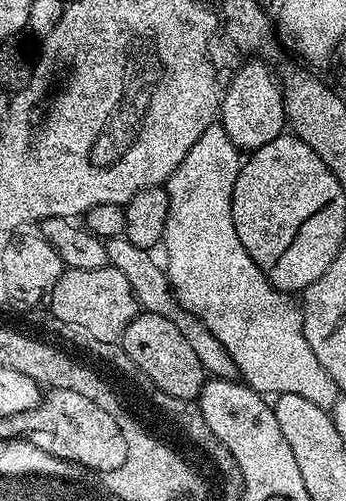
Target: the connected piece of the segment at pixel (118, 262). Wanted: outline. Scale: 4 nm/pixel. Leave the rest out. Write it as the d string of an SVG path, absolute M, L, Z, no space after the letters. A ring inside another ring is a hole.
M123 236L108 239L105 242L105 251L111 265L119 272L123 272L123 276L127 276L127 284L131 284L131 288L135 292L138 307L146 314L167 316L167 320L171 320L171 324L175 324L175 328L179 328L179 332L183 332L183 337L187 339L187 344L191 344L195 356L199 356L199 364L203 364L206 375L230 380L238 377L237 365L235 360L231 360L227 348L223 348L223 344L219 344L219 340L215 338L213 333L177 301L177 295L170 287L169 276L164 265L158 259L156 262L150 251L135 248L135 244L131 244L131 240L127 240Z

